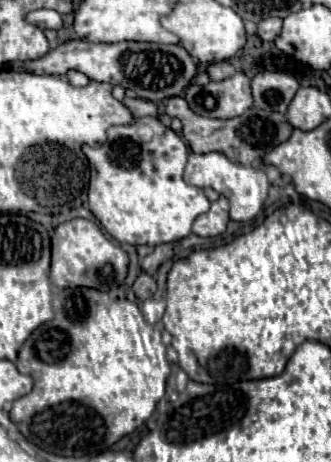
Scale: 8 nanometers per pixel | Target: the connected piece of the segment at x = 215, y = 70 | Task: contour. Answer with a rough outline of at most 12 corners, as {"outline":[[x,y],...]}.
{"outline":[[230,62],[208,66],[212,80],[224,80],[236,74]]}

